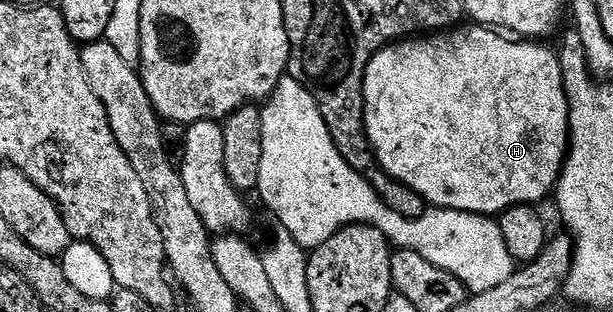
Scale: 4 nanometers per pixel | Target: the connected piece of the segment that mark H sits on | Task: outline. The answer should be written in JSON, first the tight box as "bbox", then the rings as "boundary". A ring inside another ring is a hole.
{"bbox":[365,26,569,217],"boundary":[[[457,26],[420,38],[406,38],[381,48],[365,71],[365,134],[380,171],[425,199],[426,205],[447,210],[470,212],[480,216],[500,217],[508,208],[520,204],[540,205],[545,195],[557,187],[569,146],[569,103],[565,97],[565,77],[556,51],[529,38],[510,38],[489,26]]]}

